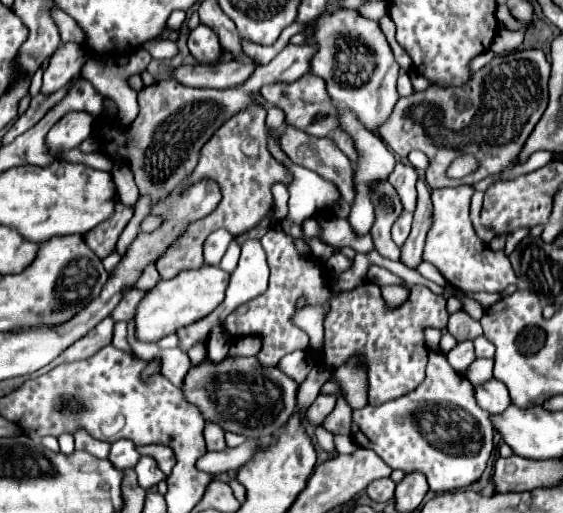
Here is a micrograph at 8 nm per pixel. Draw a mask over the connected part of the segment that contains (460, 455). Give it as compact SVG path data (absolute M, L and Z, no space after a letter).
M429 350L429 364L425 380L409 394L389 400L381 406L365 406L353 412L353 440L361 448L375 450L393 470L403 472L421 472L427 476L429 488L433 492L451 492L475 484L487 466L487 460L493 450L493 422L491 414L485 412L475 400L475 388L469 380L455 372L443 354Z

